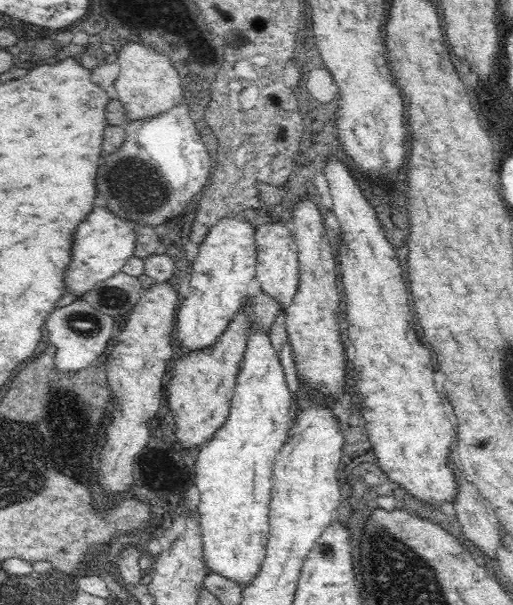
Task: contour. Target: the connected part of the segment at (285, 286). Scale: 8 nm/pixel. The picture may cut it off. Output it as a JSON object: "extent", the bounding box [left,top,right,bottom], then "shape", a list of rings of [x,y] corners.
{"extent":[254,219,301,311],"shape":[[[276,219],[260,226],[254,233],[257,245],[256,278],[263,286],[263,292],[276,299],[281,310],[285,311],[293,305],[293,298],[297,295],[301,274],[299,274],[297,245],[293,243],[292,233],[289,233],[286,223]]]}

